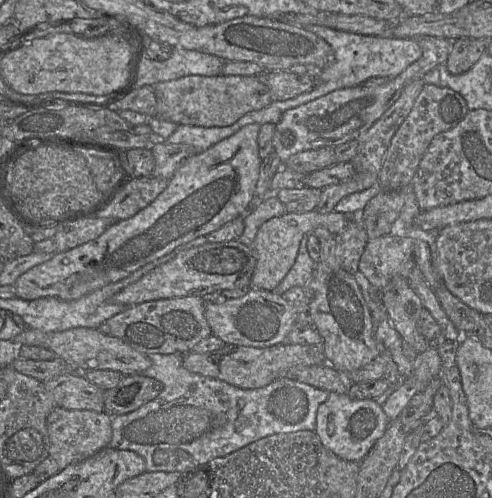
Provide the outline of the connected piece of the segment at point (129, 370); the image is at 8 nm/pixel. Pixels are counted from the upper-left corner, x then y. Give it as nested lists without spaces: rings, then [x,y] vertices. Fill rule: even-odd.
[[[73,328],[62,332],[29,329],[16,336],[13,341],[20,346],[38,346],[49,349],[57,357],[84,371],[115,370],[123,376],[143,375],[143,372],[152,364],[149,355],[135,350],[120,338],[104,334],[100,329]]]

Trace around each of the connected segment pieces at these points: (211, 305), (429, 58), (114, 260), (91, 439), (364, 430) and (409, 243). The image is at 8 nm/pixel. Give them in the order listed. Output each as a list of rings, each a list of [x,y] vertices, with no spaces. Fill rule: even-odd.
[[[252,289],[236,299],[211,297],[206,299],[205,318],[212,335],[219,337],[226,345],[270,347],[284,343],[297,321],[297,312],[293,305],[274,291]]]
[[[438,37],[417,39],[422,48],[421,57],[402,73],[380,86],[364,84],[338,89],[329,94],[286,111],[275,125],[273,147],[285,164],[293,155],[322,147],[336,147],[352,140],[359,140],[400,97],[403,89],[413,80],[422,79],[435,67],[445,64],[452,49],[453,41]]]
[[[261,124],[245,125],[202,152],[195,152],[177,168],[165,190],[134,216],[114,222],[98,238],[34,266],[14,283],[17,298],[31,301],[54,297],[77,300],[129,276],[176,247],[219,229],[243,216],[259,179],[258,134]]]
[[[56,406],[47,418],[47,430],[50,439],[49,456],[53,458],[60,471],[68,465],[86,460],[102,449],[109,446],[112,439],[112,416],[106,412],[95,412],[92,410],[67,410]]]
[[[330,393],[329,398],[317,409],[315,433],[322,444],[337,457],[360,462],[380,439],[390,420],[375,399],[354,400],[347,393]]]
[[[386,235],[369,240],[360,258],[358,271],[370,284],[381,292],[396,276],[409,278],[411,270],[417,266],[414,260],[414,239],[407,236]]]

